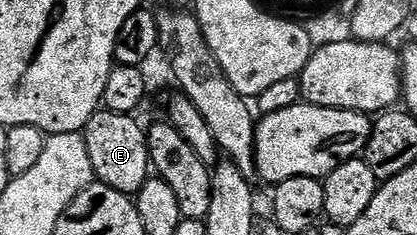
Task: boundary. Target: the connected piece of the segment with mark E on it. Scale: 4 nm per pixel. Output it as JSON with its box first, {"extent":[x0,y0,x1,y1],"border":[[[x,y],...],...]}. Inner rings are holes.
{"extent":[83,108,151,196],"border":[[[101,108],[91,116],[83,131],[96,181],[130,196],[136,196],[151,176],[149,135],[137,120],[134,115]]]}

